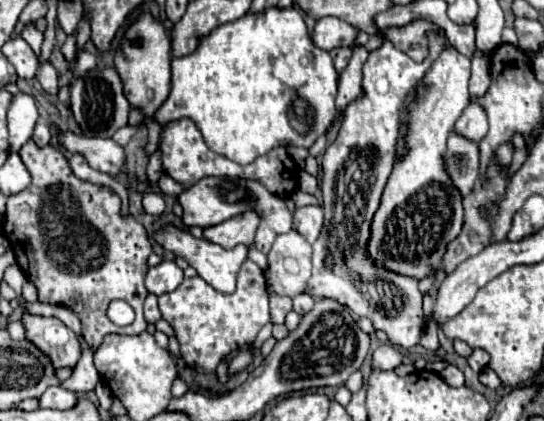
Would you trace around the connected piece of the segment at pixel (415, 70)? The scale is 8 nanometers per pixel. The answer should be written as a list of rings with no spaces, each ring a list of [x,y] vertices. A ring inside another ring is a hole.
[[[433,32],[429,56],[421,64],[397,50],[393,42],[383,42],[381,48],[373,50],[363,66],[365,96],[353,100],[345,108],[339,136],[327,148],[321,164],[325,224],[321,236],[313,244],[313,274],[309,278],[307,294],[337,300],[357,316],[369,316],[375,330],[383,330],[389,336],[389,342],[401,348],[417,346],[421,340],[423,294],[417,288],[417,280],[411,276],[397,276],[397,272],[373,264],[369,252],[365,252],[365,244],[369,244],[369,224],[373,212],[379,208],[389,172],[395,164],[397,126],[403,98],[423,78],[445,46],[445,36]]]

